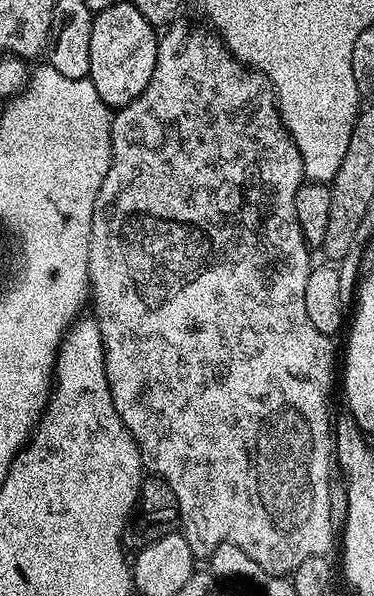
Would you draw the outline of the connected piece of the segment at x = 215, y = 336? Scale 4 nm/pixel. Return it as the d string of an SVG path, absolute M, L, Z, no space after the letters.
M174 23L174 24L172 24L172 25L170 25L170 26L168 26L168 28L166 28L166 29L165 29L165 30L164 30L164 32L162 32L162 33L161 33L161 34L160 34L160 37L159 37L159 40L158 40L158 43L157 43L157 58L156 58L156 59L155 59L155 71L151 71L151 83L147 83L147 87L143 87L143 91L142 91L142 92L141 92L141 94L140 94L140 95L139 95L139 96L137 96L137 98L135 98L135 99L134 99L134 101L132 101L132 102L131 102L131 104L129 104L129 105L125 105L125 106L124 106L124 107L122 107L122 108L121 108L121 109L118 109L118 110L116 110L116 113L115 113L115 116L114 116L114 119L113 119L113 130L112 130L112 131L111 131L111 167L110 167L110 168L109 168L109 170L108 170L108 171L107 171L107 175L106 175L106 176L105 176L105 178L104 178L104 179L103 179L103 187L99 187L99 195L98 195L98 196L97 196L97 198L96 198L96 199L95 199L95 211L94 211L94 212L93 212L93 218L92 218L92 219L91 219L91 247L90 247L90 248L89 248L89 283L90 283L90 286L91 286L91 305L92 305L92 301L93 301L93 309L91 309L91 313L92 313L92 316L94 316L94 317L96 317L96 318L97 318L97 322L98 322L98 323L99 323L99 331L100 331L100 332L101 332L101 342L102 342L102 343L103 343L103 351L104 351L104 352L105 352L105 374L106 374L106 375L107 375L107 383L108 383L108 384L109 384L109 390L110 390L110 391L111 391L111 399L112 399L112 400L113 400L113 406L114 406L114 407L115 407L115 411L116 411L116 412L117 412L117 414L118 414L118 415L119 415L119 419L123 419L123 423L124 423L124 424L125 424L125 426L126 426L126 427L127 427L127 431L128 431L128 432L129 432L129 433L130 433L130 435L131 435L131 436L132 436L132 437L133 437L133 438L134 438L134 439L135 439L135 443L136 443L136 444L137 444L137 450L138 450L138 451L140 451L140 452L141 452L141 464L142 464L142 466L144 466L144 468L145 468L145 469L146 469L146 470L148 470L148 472L149 472L149 473L150 473L150 474L152 474L152 476L155 476L155 477L161 477L161 478L162 478L162 479L164 479L164 481L165 481L165 482L166 482L166 483L168 483L168 484L169 484L169 486L170 486L170 487L171 487L171 491L175 491L175 499L176 499L176 500L177 500L177 502L178 502L178 503L179 503L179 529L180 529L180 532L181 532L181 533L182 533L182 534L183 534L183 536L185 536L185 538L186 538L186 539L187 539L187 543L188 543L188 544L189 544L189 546L190 546L190 547L191 547L191 551L192 551L192 552L193 552L193 555L194 555L194 558L197 558L197 559L205 559L205 558L208 558L208 556L209 556L209 554L210 554L210 553L213 553L213 552L214 552L214 551L215 551L215 547L216 547L216 546L217 546L217 545L218 545L218 544L219 544L219 543L235 543L235 547L243 547L243 551L247 551L247 555L251 555L251 559L255 559L255 563L259 563L259 567L263 567L263 571L264 571L264 572L265 572L265 574L266 574L266 575L272 575L272 576L274 576L274 577L283 577L283 576L286 576L286 575L292 575L292 574L293 574L293 572L294 572L294 571L295 571L295 567L299 567L299 563L304 563L304 561L306 561L306 559L311 559L311 555L319 555L319 556L320 556L320 557L323 557L323 556L326 556L326 554L328 554L328 553L329 553L329 552L330 552L330 551L329 551L329 550L328 550L328 549L329 549L329 548L331 548L331 547L332 547L332 545L333 545L333 493L332 493L332 491L331 491L331 490L329 490L329 476L331 476L331 475L332 475L332 473L333 473L333 469L334 469L334 473L335 473L335 433L334 433L334 430L333 430L333 429L332 429L332 428L331 428L331 421L330 421L330 425L329 425L329 388L331 388L331 387L332 387L332 385L333 385L333 342L335 342L335 341L334 341L334 338L333 338L333 337L332 337L332 336L329 336L329 335L327 335L327 334L321 334L321 333L320 333L320 332L319 332L319 330L318 330L318 328L316 328L316 327L315 327L315 326L314 326L314 324L313 324L313 323L311 323L311 320L310 320L310 316L308 316L308 315L307 315L307 312L306 312L306 300L305 300L305 298L304 298L304 295L305 295L305 294L306 294L306 284L307 284L307 277L308 277L308 275L309 275L309 270L310 270L310 268L311 268L311 262L309 262L309 253L311 253L311 246L309 246L309 245L308 245L308 244L307 244L307 242L305 242L305 240L304 240L304 239L303 239L303 231L302 231L302 230L301 230L301 228L300 228L300 227L299 227L299 219L298 219L298 218L297 218L297 216L296 216L296 215L295 215L295 191L299 191L299 187L300 187L300 186L301 186L301 184L302 184L302 183L303 183L303 182L304 182L304 181L305 181L305 180L306 180L306 175L305 175L305 168L304 168L304 167L303 167L303 159L302 159L302 158L301 158L301 156L300 156L300 155L299 155L299 147L295 147L295 143L294 143L294 142L293 142L293 140L292 140L292 139L291 139L291 135L290 135L290 134L289 134L289 132L288 132L288 131L286 131L286 129L285 129L285 124L284 124L284 123L282 123L282 122L281 122L281 113L280 113L280 112L279 112L279 111L278 111L278 109L277 109L277 94L276 94L276 93L274 93L274 91L273 91L273 84L271 84L271 83L270 83L270 81L269 81L269 79L268 79L268 77L266 77L266 76L265 76L265 74L264 74L264 73L261 73L261 72L260 72L260 71L258 71L258 69L251 69L251 68L249 68L249 66L248 66L248 65L244 65L244 63L242 63L242 61L240 61L240 59L239 59L239 58L237 58L237 57L234 57L234 56L233 56L233 53L232 53L232 51L231 51L231 50L229 50L229 49L228 49L228 48L227 48L227 46L225 46L225 42L224 42L224 40L222 40L222 38L221 38L221 37L220 37L220 36L218 36L218 34L217 34L217 33L216 33L216 32L213 32L213 31L210 31L210 30L209 30L209 29L208 29L208 28L205 28L205 29L206 29L206 30L205 30L205 29L192 29L192 27L191 27L191 26L189 26L189 25L181 25L181 24L182 24L182 23Z

